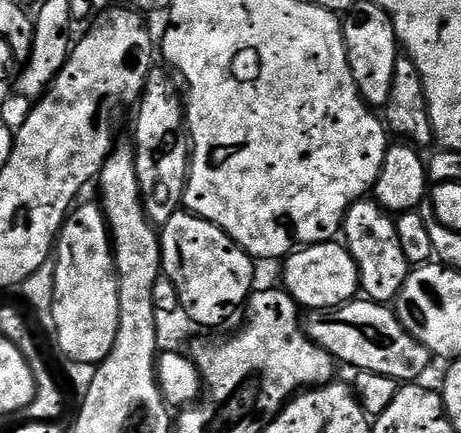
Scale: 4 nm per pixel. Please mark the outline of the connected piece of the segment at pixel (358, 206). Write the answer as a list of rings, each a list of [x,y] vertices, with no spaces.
[[[369,197],[351,204],[343,224],[343,245],[349,250],[359,269],[360,294],[372,303],[392,304],[399,289],[403,289],[403,281],[407,281],[411,270],[411,264],[399,246],[394,216]]]

